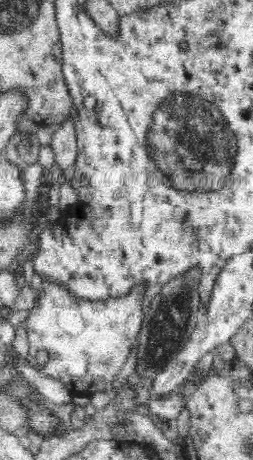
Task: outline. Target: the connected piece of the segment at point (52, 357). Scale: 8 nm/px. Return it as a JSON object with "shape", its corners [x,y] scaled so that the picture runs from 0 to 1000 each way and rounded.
{"shape":[[[170,611],[166,626],[170,637],[146,665],[123,672],[99,702],[115,750],[115,772],[99,787],[142,800],[150,765],[178,761],[194,767],[194,785],[178,787],[162,809],[237,826],[289,859],[375,859],[375,852],[443,857],[462,813],[490,800],[553,724],[565,696],[561,654],[577,630],[545,624],[506,643],[415,654],[336,654],[209,615]]]}

